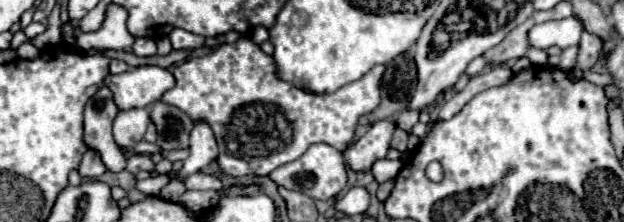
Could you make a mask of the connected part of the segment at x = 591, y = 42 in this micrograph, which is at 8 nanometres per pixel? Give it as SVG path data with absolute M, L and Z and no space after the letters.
M582 32L580 44L578 44L578 70L590 70L594 62L602 54L602 40L598 36L592 36L590 32Z

